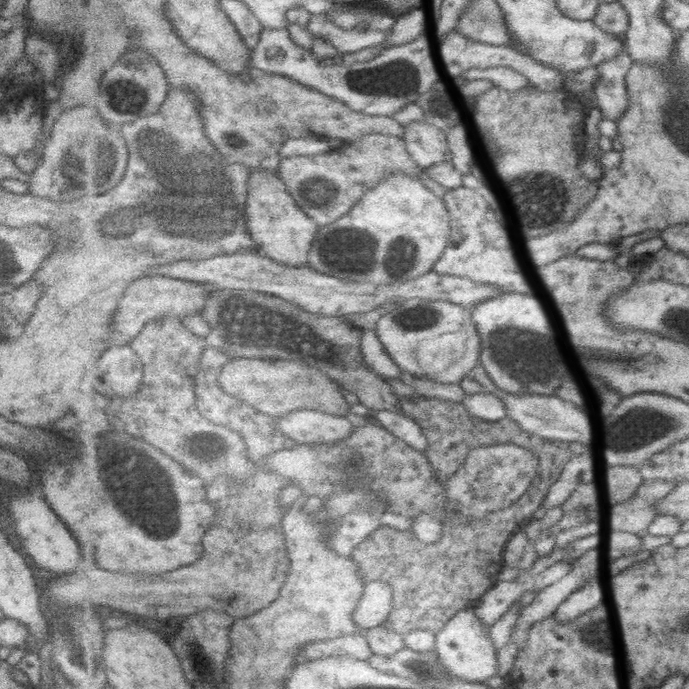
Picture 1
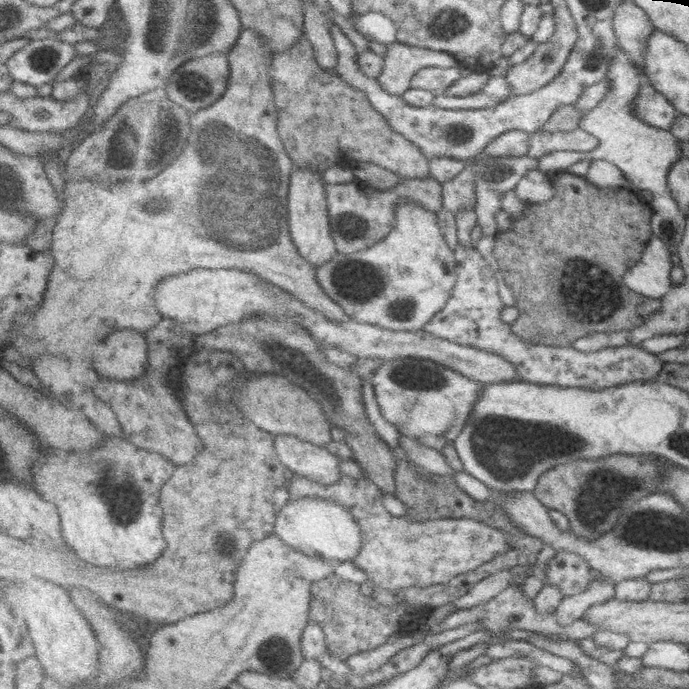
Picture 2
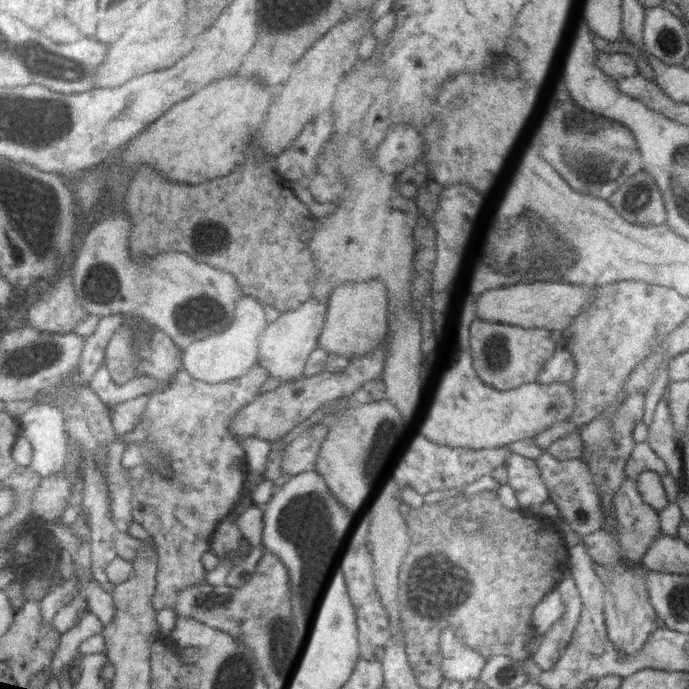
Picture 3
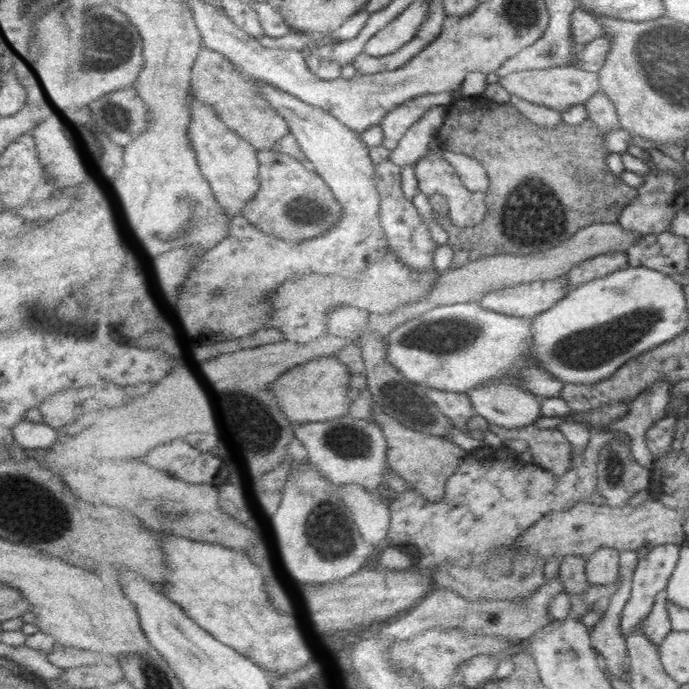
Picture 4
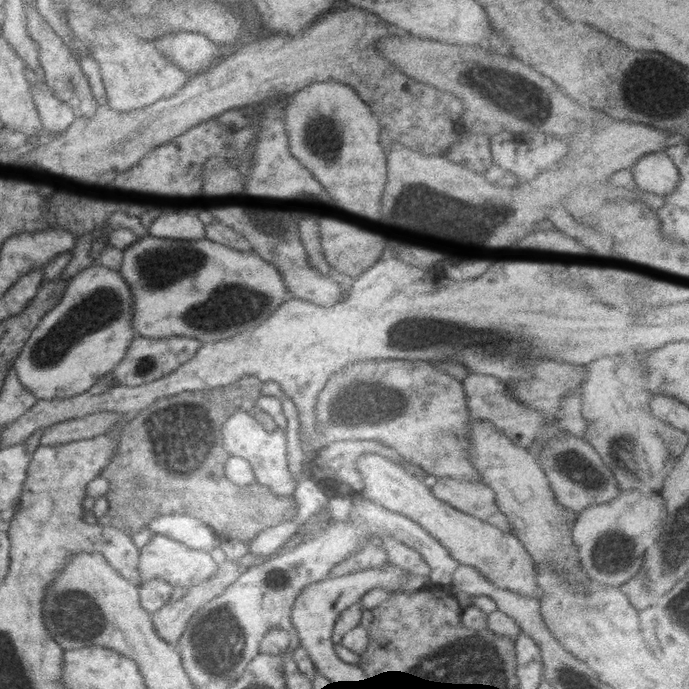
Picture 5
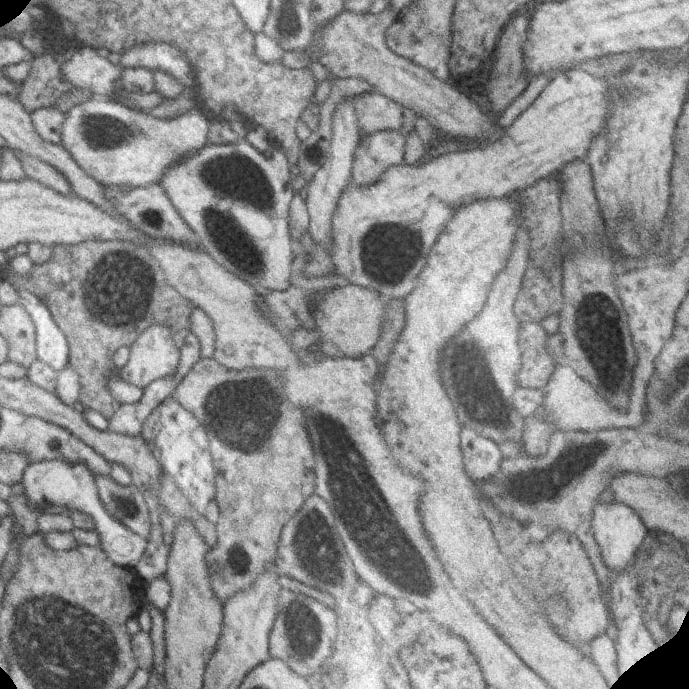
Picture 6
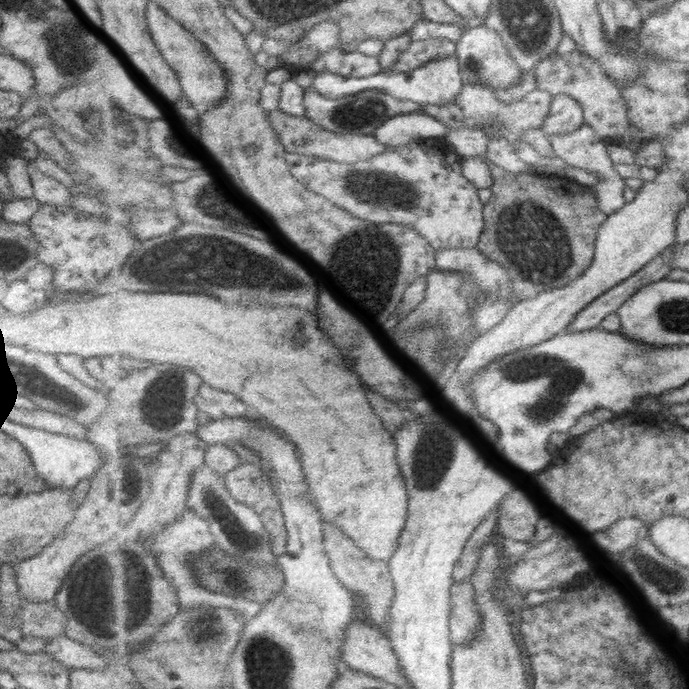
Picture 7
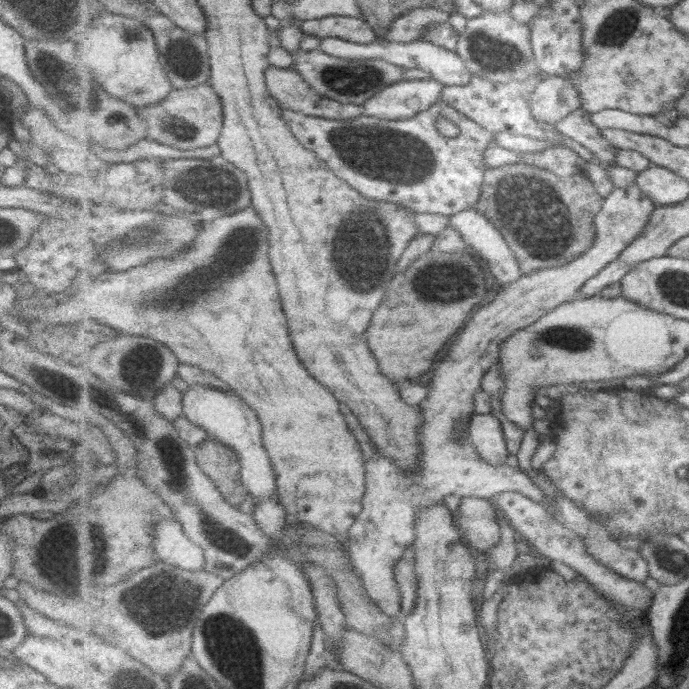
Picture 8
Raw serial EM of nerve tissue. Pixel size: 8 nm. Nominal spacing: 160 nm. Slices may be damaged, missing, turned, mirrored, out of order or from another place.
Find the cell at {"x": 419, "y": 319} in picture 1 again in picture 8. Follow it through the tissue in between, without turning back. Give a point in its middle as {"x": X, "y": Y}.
{"x": 590, "y": 339}

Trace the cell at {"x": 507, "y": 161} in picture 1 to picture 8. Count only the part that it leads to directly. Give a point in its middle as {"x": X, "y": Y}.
{"x": 549, "y": 220}

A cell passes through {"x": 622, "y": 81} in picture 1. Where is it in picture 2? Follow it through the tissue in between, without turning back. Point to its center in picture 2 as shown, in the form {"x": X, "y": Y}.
{"x": 688, "y": 176}

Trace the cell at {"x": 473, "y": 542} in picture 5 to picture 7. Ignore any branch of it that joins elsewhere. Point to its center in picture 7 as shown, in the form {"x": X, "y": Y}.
{"x": 205, "y": 81}

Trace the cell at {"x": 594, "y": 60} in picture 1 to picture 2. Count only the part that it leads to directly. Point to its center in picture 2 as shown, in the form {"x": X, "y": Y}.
{"x": 646, "y": 154}

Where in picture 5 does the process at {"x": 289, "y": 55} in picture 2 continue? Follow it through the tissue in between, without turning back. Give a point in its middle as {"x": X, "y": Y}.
{"x": 474, "y": 498}

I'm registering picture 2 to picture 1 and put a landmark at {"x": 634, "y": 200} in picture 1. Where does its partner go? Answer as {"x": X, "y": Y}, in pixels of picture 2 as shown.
{"x": 682, "y": 313}

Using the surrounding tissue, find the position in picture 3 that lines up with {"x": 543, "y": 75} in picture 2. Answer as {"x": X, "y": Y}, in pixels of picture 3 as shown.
{"x": 663, "y": 550}

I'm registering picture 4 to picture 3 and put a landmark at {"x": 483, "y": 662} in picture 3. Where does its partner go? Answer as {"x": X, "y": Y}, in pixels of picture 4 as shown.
{"x": 601, "y": 148}

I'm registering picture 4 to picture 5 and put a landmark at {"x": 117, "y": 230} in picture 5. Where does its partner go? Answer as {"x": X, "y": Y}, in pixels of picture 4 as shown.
{"x": 569, "y": 417}

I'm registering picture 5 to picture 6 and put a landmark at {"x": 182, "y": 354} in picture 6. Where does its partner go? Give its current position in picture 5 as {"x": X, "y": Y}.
{"x": 272, "y": 417}

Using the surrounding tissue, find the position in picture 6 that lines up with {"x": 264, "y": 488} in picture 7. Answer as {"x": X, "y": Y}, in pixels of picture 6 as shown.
{"x": 511, "y": 351}

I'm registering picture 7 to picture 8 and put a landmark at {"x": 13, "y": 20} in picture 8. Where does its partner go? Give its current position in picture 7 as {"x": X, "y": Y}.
{"x": 30, "y": 51}

